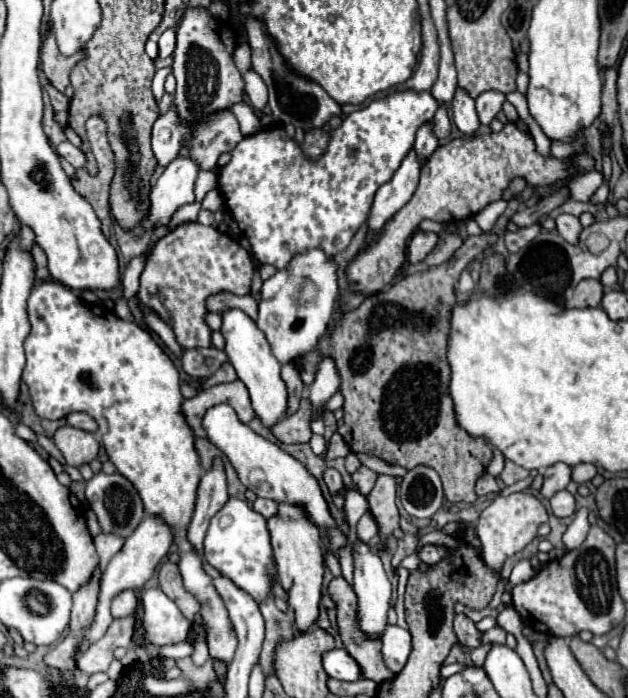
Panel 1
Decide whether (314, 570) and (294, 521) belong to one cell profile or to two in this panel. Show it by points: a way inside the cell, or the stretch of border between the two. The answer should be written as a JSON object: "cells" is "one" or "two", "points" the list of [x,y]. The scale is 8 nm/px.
{"cells":"one","points":[[299,546]]}

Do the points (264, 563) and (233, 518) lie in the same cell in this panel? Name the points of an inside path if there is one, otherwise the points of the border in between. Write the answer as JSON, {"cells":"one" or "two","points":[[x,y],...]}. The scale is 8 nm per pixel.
{"cells":"one","points":[[251,541]]}

